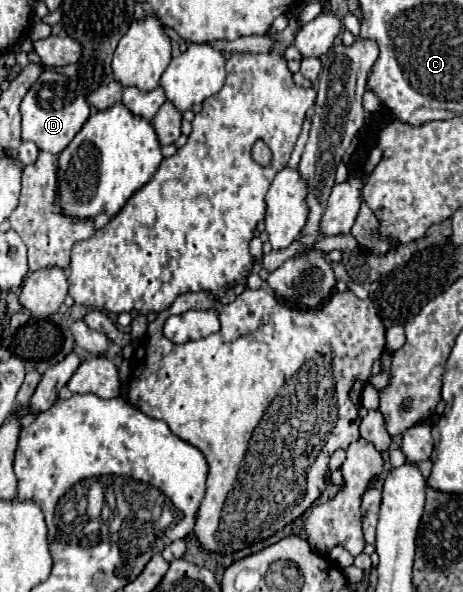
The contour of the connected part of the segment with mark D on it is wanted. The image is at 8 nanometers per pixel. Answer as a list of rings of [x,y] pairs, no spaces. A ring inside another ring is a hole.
[[[44,70],[42,76],[32,84],[28,94],[24,96],[20,104],[20,116],[22,140],[34,142],[44,152],[60,154],[88,120],[90,106],[84,98],[84,92],[78,90],[78,86],[72,80],[54,70]]]

